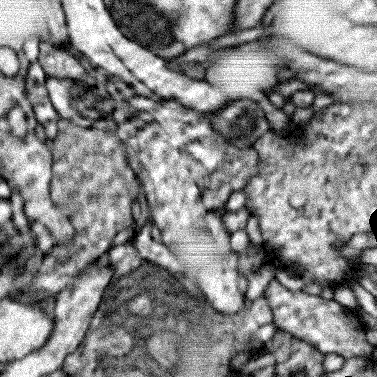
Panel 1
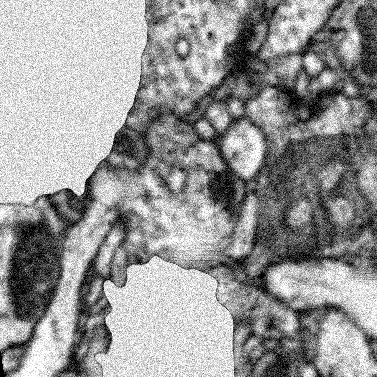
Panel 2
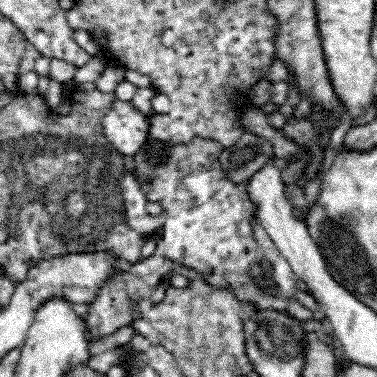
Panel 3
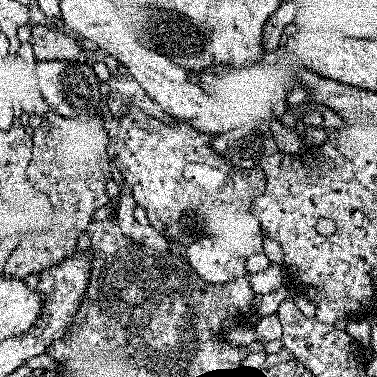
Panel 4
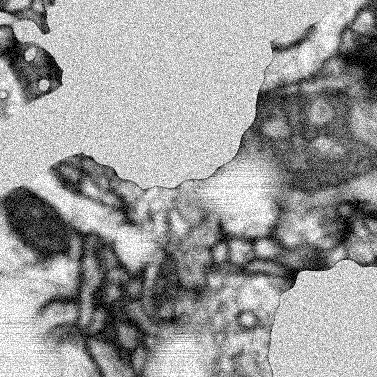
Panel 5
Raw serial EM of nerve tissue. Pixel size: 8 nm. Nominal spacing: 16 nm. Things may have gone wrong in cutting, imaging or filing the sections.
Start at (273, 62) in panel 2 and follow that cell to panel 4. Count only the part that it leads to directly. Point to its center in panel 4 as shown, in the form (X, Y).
(270, 328)

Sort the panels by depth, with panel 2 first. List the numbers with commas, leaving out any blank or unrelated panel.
2, 5, 1, 3, 4

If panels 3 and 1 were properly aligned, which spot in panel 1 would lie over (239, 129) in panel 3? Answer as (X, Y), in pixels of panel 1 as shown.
(271, 134)

